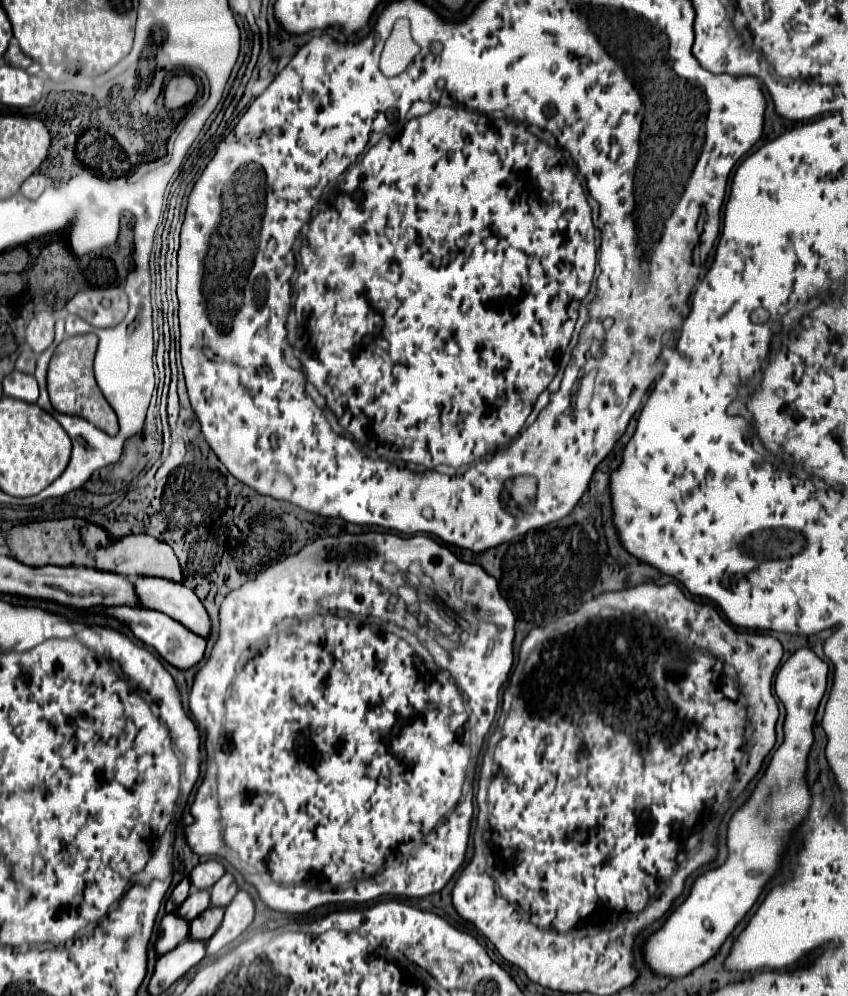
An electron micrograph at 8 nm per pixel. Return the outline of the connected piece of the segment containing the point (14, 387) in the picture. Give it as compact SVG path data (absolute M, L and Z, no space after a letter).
M13 370L9 376L5 376L3 390L5 390L5 396L25 400L25 402L37 402L37 398L39 398L39 388L37 388L35 376L23 374L17 370Z

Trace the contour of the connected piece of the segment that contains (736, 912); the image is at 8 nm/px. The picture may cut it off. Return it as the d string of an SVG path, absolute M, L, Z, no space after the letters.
M809 648L797 650L781 666L781 670L779 670L779 674L775 678L775 692L777 692L779 700L785 704L785 710L787 710L785 726L783 726L785 740L775 750L775 754L773 754L773 758L771 758L771 762L767 766L767 772L759 780L759 784L757 784L755 792L751 794L751 798L745 802L745 806L741 810L735 812L735 816L729 822L729 828L727 828L727 848L729 848L727 862L723 866L711 868L705 874L701 874L693 882L693 888L691 888L689 896L685 898L685 902L667 918L663 928L657 930L647 940L647 944L645 944L645 960L653 968L655 974L669 976L669 978L687 976L697 966L701 966L709 958L713 958L719 952L719 948L723 946L723 942L727 940L727 936L735 930L735 926L753 908L753 904L757 902L757 898L763 892L765 884L779 872L781 856L791 844L793 830L809 816L809 808L811 808L811 790L807 786L805 772L807 772L807 756L809 756L809 750L811 750L811 744L813 744L813 720L815 720L819 702L821 702L821 698L825 694L825 688L827 688L827 672L829 672L827 662L817 658L815 652L809 650Z

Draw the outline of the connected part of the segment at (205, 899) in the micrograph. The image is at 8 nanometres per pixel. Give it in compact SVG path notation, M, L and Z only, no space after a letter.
M193 890L189 894L189 898L183 902L183 906L177 910L181 916L185 916L185 920L193 920L197 918L203 910L207 910L211 904L211 894L207 890Z

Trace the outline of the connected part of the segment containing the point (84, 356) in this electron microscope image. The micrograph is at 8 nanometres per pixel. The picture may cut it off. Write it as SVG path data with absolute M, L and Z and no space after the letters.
M81 334L73 338L65 338L53 352L51 364L49 364L49 374L47 374L47 388L49 388L49 398L51 404L57 412L81 416L99 430L107 432L109 436L115 436L119 432L117 416L105 396L101 394L95 376L93 376L93 358L97 350L97 336L95 334Z

